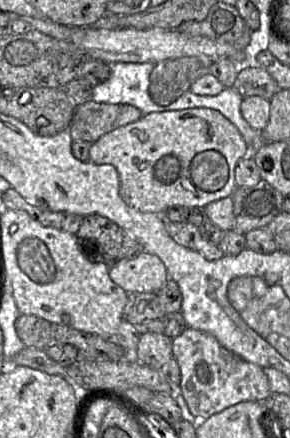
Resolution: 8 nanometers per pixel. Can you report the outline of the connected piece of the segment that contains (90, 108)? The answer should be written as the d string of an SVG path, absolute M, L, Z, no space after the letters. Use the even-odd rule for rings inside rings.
M88 101L78 105L68 128L73 141L94 143L118 127L135 122L143 112L130 104Z

